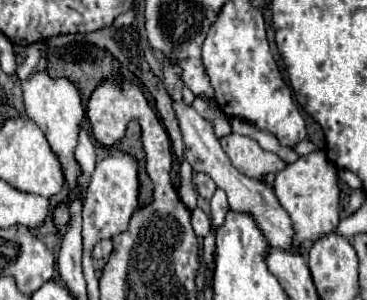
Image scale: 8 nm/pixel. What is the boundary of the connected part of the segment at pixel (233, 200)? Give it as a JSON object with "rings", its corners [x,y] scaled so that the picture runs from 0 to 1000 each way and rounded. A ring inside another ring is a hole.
{"rings":[[[452,197],[452,210],[441,217],[441,277],[447,277],[458,317],[469,323],[474,370],[480,370],[480,390],[485,390],[485,410],[490,410],[501,483],[507,483],[507,537],[523,550],[529,577],[561,577],[561,583],[572,583],[583,597],[583,610],[599,630],[616,637],[621,677],[627,677],[627,697],[632,703],[654,703],[654,710],[670,710],[676,703],[676,710],[687,710],[692,730],[698,730],[698,743],[703,743],[703,757],[714,763],[714,777],[725,783],[725,797],[730,797],[730,810],[741,823],[757,823],[768,837],[801,837],[801,843],[834,850],[828,817],[801,817],[801,750],[796,750],[796,730],[768,697],[768,683],[752,663],[747,637],[730,630],[719,617],[719,603],[681,597],[681,590],[659,583],[654,570],[643,570],[632,557],[621,517],[610,510],[594,457],[583,450],[578,410],[561,403],[556,390],[545,390],[523,350],[507,350],[501,343],[501,330],[496,330],[496,290],[501,290],[501,277],[496,277],[496,230],[469,197]]]}

